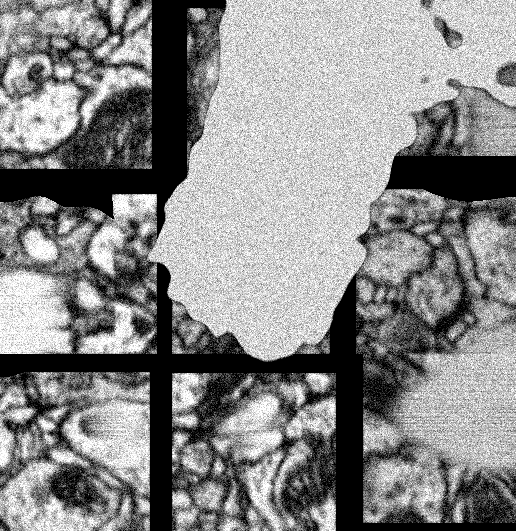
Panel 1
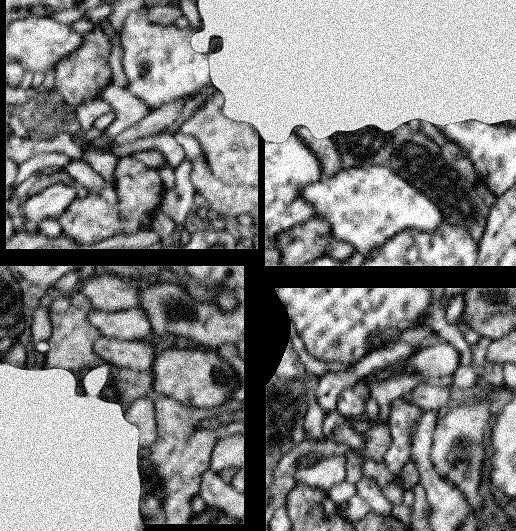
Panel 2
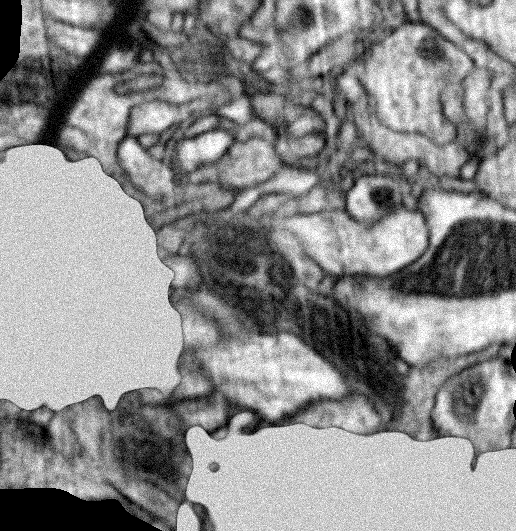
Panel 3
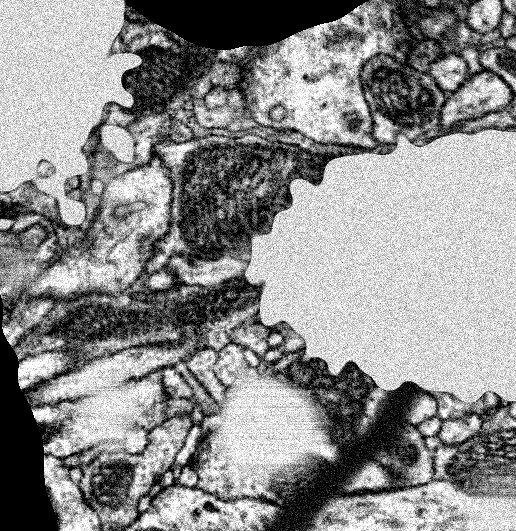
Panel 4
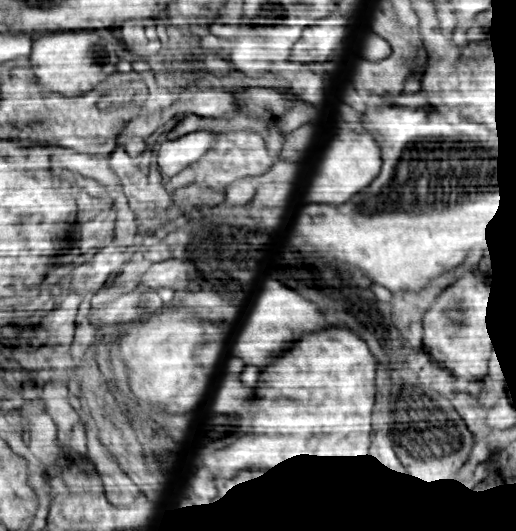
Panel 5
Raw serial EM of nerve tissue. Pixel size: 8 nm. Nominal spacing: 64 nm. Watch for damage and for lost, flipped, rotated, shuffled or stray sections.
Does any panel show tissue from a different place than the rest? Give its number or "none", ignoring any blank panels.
4

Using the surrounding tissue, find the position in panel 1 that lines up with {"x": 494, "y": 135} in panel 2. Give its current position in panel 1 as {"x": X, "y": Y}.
{"x": 446, "y": 354}

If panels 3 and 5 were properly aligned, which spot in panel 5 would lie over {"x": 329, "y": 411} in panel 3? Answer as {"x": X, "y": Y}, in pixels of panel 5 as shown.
{"x": 316, "y": 346}

